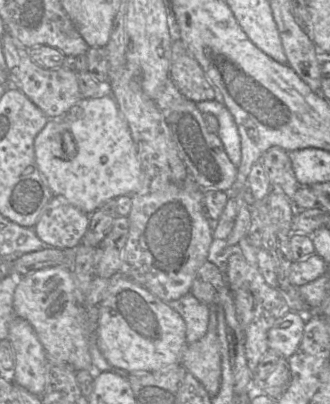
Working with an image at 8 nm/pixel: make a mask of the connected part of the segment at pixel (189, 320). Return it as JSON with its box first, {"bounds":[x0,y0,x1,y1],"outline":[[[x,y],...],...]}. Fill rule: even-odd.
{"bounds":[166,292,210,343],"outline":[[[191,292],[166,303],[183,318],[187,343],[196,342],[206,334],[210,315],[208,305],[198,301]]]}

